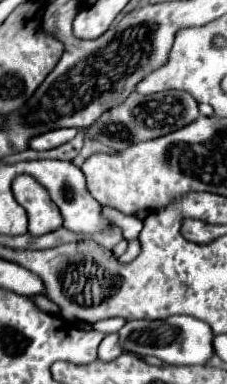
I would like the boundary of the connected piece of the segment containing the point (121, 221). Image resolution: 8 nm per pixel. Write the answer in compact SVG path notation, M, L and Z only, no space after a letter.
M109 208L109 218L113 218L113 222L121 228L123 238L125 238L127 242L139 238L139 232L141 232L141 228L143 228L143 222L141 222L141 220L133 218L133 216L125 216L125 214L121 214L119 210L113 210L113 208Z

